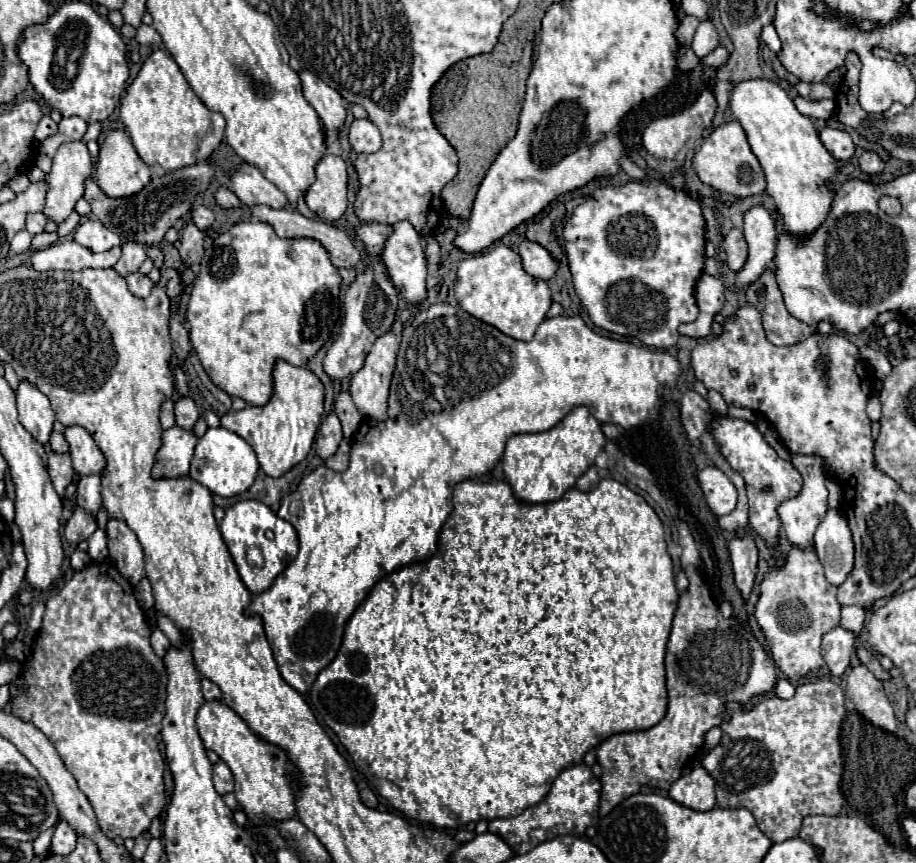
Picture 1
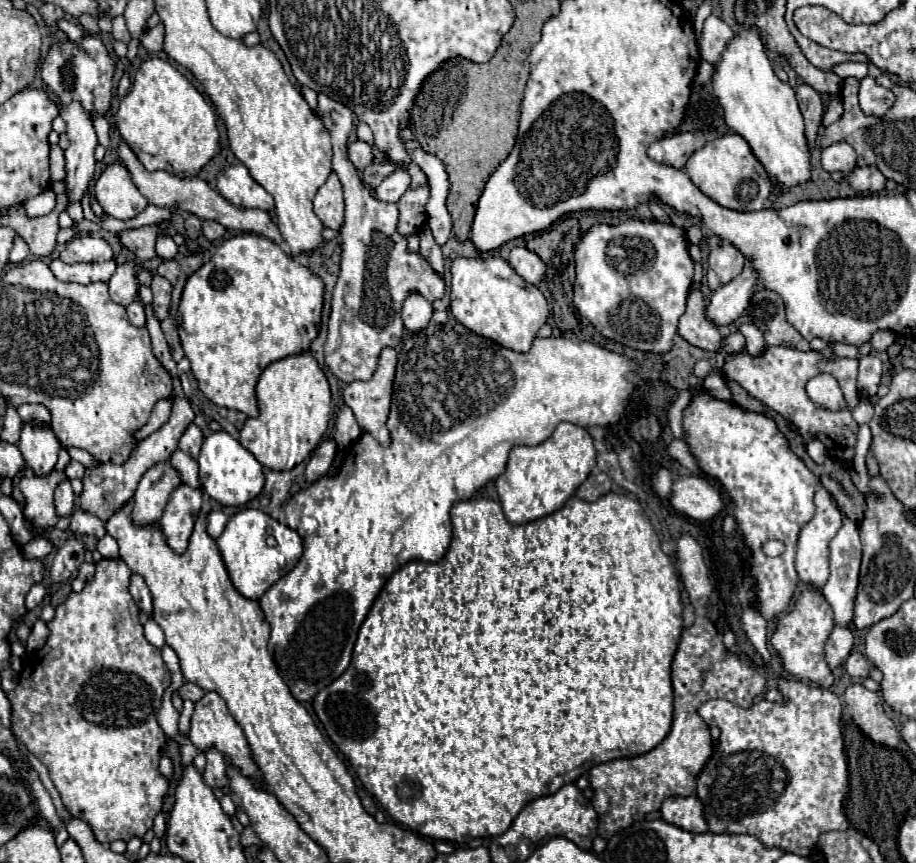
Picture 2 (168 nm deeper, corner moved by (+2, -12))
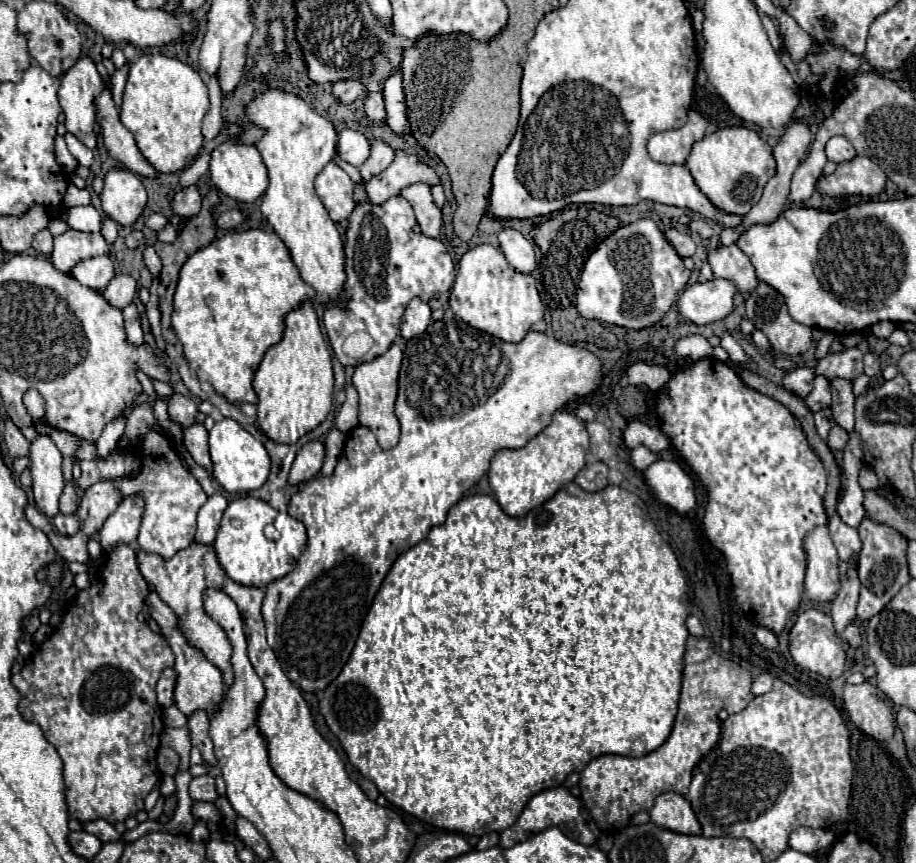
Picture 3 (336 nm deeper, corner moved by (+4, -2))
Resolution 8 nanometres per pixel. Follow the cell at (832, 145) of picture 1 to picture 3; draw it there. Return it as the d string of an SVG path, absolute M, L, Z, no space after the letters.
M836 135L826 143L826 157L828 157L828 161L844 163L844 161L850 161L852 157L856 157L856 151L846 137Z

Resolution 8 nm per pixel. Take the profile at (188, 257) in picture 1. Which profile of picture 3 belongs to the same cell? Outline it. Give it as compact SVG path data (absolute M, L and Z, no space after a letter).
M196 185L188 187L188 189L180 189L174 199L172 199L172 211L174 215L184 217L196 217L196 213L200 213L202 207L202 197L196 189Z

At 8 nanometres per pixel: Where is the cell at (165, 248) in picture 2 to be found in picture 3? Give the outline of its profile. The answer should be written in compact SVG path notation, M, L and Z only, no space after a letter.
M152 213L148 219L146 219L146 227L150 227L152 231L162 231L164 227L166 227L166 223L168 223L168 217L164 217L162 213Z

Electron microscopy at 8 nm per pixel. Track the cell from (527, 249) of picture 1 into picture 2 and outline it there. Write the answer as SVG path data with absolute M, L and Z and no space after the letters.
M514 247L510 251L510 257L508 257L508 263L514 267L514 271L530 285L538 285L540 279L544 277L546 273L546 267L542 263L542 259L528 251L526 247Z

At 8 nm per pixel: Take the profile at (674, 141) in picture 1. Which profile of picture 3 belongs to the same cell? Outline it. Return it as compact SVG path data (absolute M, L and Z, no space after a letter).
M696 111L688 113L688 121L684 127L674 131L654 133L648 139L648 153L654 161L660 163L684 163L692 143L700 141L706 133L706 119Z

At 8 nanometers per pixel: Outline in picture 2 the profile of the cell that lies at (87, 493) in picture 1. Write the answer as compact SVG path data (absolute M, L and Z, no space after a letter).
M78 509L70 517L68 533L70 535L94 535L96 539L102 539L106 535L106 529L104 529L104 523L98 517Z

